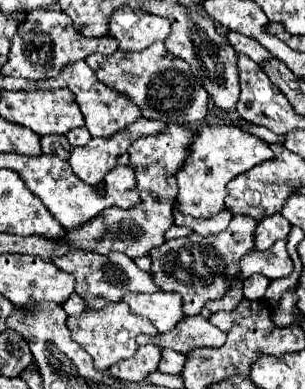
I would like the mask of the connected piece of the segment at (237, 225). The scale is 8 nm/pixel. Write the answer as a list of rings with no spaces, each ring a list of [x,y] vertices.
[[[236,215],[232,217],[228,229],[218,235],[202,237],[198,233],[192,233],[188,237],[164,241],[162,247],[150,251],[150,277],[154,279],[154,283],[158,283],[158,289],[176,291],[182,295],[184,315],[198,315],[206,301],[220,299],[226,293],[230,281],[238,275],[240,259],[254,249],[254,231],[258,227],[258,221],[260,219],[250,219],[250,215]]]

